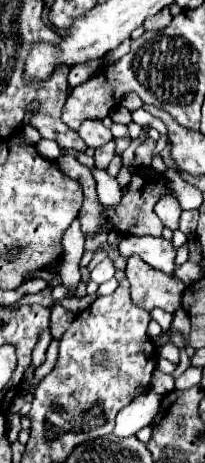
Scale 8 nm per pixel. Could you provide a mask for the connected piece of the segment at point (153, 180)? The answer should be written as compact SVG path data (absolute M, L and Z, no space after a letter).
M62 154L60 158L56 158L56 164L68 178L76 180L82 186L84 204L80 208L78 218L80 218L80 224L82 224L82 230L84 230L86 238L96 236L98 232L112 232L112 230L120 232L120 234L130 234L130 236L144 236L144 234L160 236L162 234L164 224L156 216L154 206L162 196L172 194L170 182L168 182L168 178L164 174L158 174L150 166L148 168L136 168L132 172L132 180L122 188L122 202L118 206L102 206L98 196L96 196L96 182L94 182L94 178L90 174L90 168L80 164L76 160L76 156L70 156L70 154Z

